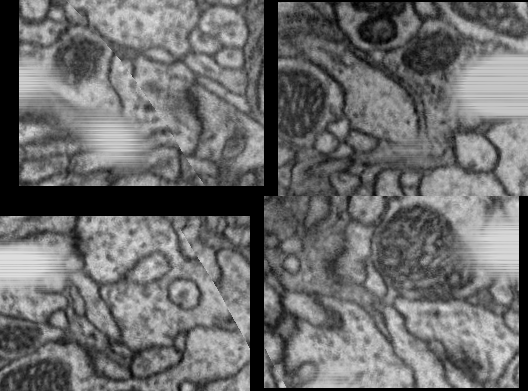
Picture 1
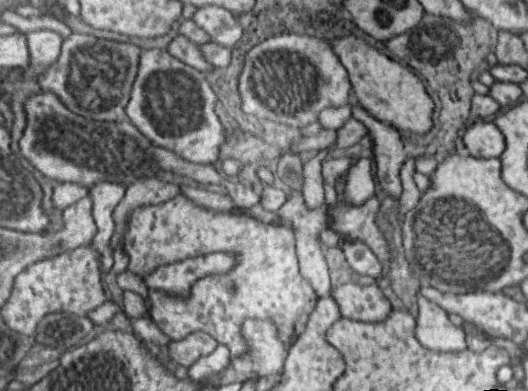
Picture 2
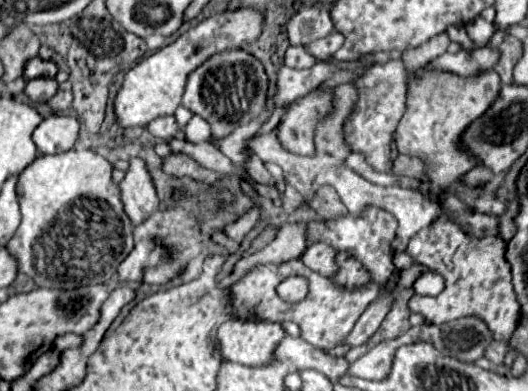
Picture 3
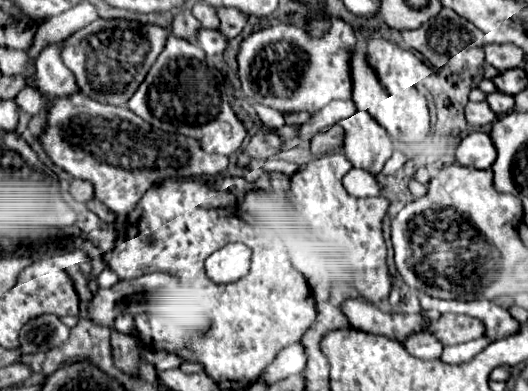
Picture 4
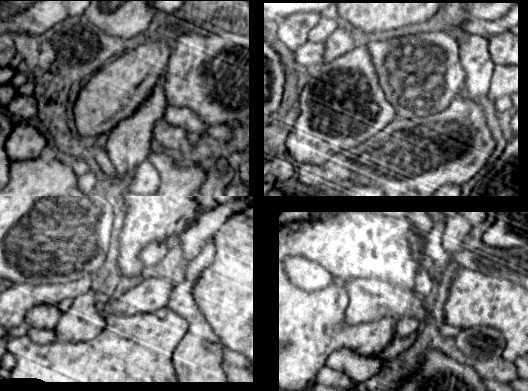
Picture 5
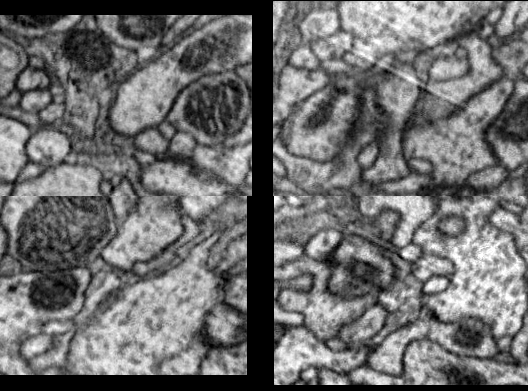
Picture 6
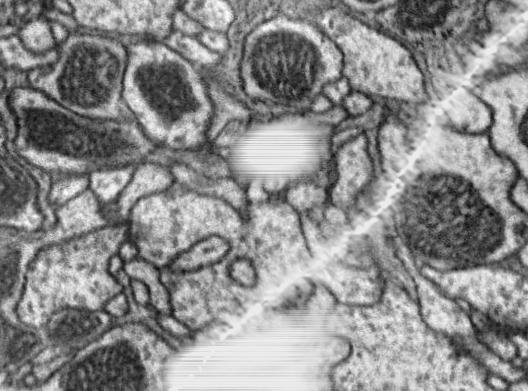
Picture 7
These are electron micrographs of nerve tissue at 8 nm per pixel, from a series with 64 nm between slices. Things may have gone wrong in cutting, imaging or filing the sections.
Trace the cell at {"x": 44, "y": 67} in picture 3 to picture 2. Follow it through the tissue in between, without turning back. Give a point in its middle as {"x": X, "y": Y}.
{"x": 512, "y": 74}

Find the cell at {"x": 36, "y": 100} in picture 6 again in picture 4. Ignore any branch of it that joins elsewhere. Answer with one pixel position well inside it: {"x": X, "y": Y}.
{"x": 500, "y": 103}

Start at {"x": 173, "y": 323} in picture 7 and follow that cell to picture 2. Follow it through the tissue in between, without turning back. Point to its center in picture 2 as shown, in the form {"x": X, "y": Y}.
{"x": 145, "y": 329}

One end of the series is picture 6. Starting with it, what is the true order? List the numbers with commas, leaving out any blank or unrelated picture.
6, 3, 1, 7, 2, 5, 4

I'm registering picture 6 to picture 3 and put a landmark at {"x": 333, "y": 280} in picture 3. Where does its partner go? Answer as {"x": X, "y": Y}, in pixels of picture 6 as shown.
{"x": 343, "y": 273}

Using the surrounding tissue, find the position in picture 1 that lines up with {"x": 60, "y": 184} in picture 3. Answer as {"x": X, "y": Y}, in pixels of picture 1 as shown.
{"x": 441, "y": 196}

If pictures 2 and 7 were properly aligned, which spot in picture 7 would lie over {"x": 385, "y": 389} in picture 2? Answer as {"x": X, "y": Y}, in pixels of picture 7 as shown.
{"x": 391, "y": 371}

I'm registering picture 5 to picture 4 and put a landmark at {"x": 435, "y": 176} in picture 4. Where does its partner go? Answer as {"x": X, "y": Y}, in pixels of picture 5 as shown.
{"x": 64, "y": 170}

